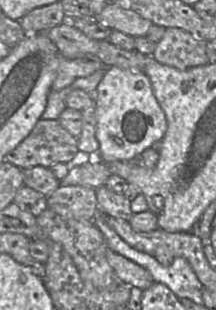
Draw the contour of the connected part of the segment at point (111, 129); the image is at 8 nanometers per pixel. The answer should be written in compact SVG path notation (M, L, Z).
M107 67L93 93L96 114L96 139L103 162L130 161L162 140L167 121L157 102L151 81L144 72Z

